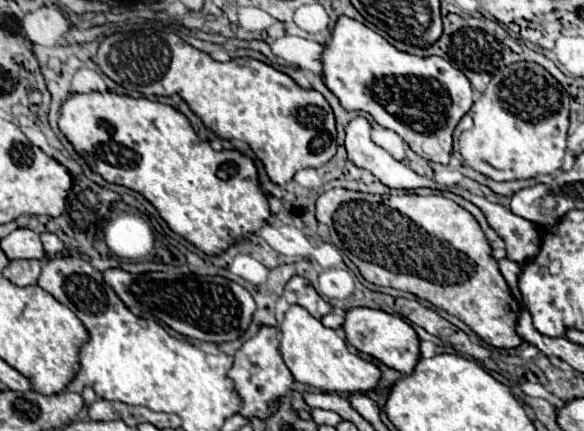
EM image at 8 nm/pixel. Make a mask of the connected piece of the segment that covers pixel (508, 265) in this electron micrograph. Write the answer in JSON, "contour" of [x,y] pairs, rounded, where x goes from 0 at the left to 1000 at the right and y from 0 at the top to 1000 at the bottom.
{"contour":[[[868,596],[854,601],[854,629],[858,629],[858,638],[889,638],[892,624],[896,624],[892,610],[882,610],[882,606],[868,601]]]}

